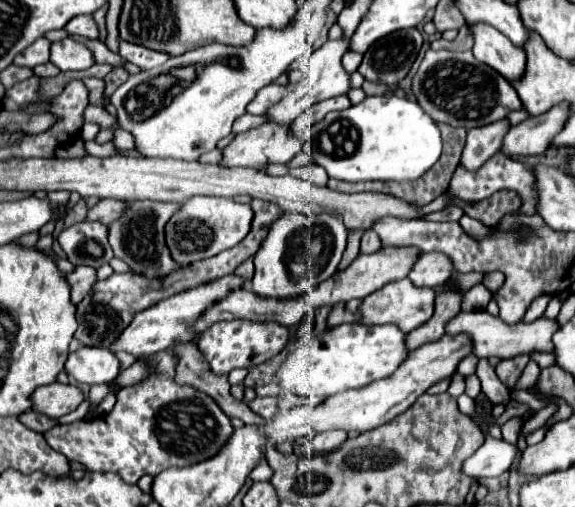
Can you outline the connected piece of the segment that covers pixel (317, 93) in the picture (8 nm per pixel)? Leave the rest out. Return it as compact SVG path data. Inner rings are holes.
M345 38L335 40L335 42L329 40L321 48L313 50L309 54L309 58L305 60L305 64L303 64L305 78L299 84L291 86L291 92L289 92L289 96L285 96L285 100L273 104L267 110L267 122L279 124L279 126L289 126L305 108L309 108L309 106L313 106L313 104L317 104L321 100L347 94L349 92L349 74L345 74L345 70L341 68L341 56L347 50L349 50L349 40L345 40Z

